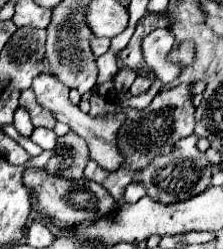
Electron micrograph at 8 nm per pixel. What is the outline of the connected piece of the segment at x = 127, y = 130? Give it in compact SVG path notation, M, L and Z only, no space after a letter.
M181 83L175 89L159 91L155 95L155 99L145 109L121 107L119 103L107 101L105 97L97 95L97 117L105 117L109 113L125 113L125 117L127 117L125 123L121 125L119 133L117 133L117 147L121 149L121 155L125 155L125 165L121 165L121 169L117 169L113 173L109 173L107 169L101 169L93 159L89 159L87 167L85 167L85 177L101 183L111 193L113 199L121 201L125 187L133 181L133 173L137 173L137 169L145 169L145 165L149 165L149 161L153 157L171 153L173 145L177 145L179 139L193 133L193 129L195 129L195 107L191 103L189 85Z

